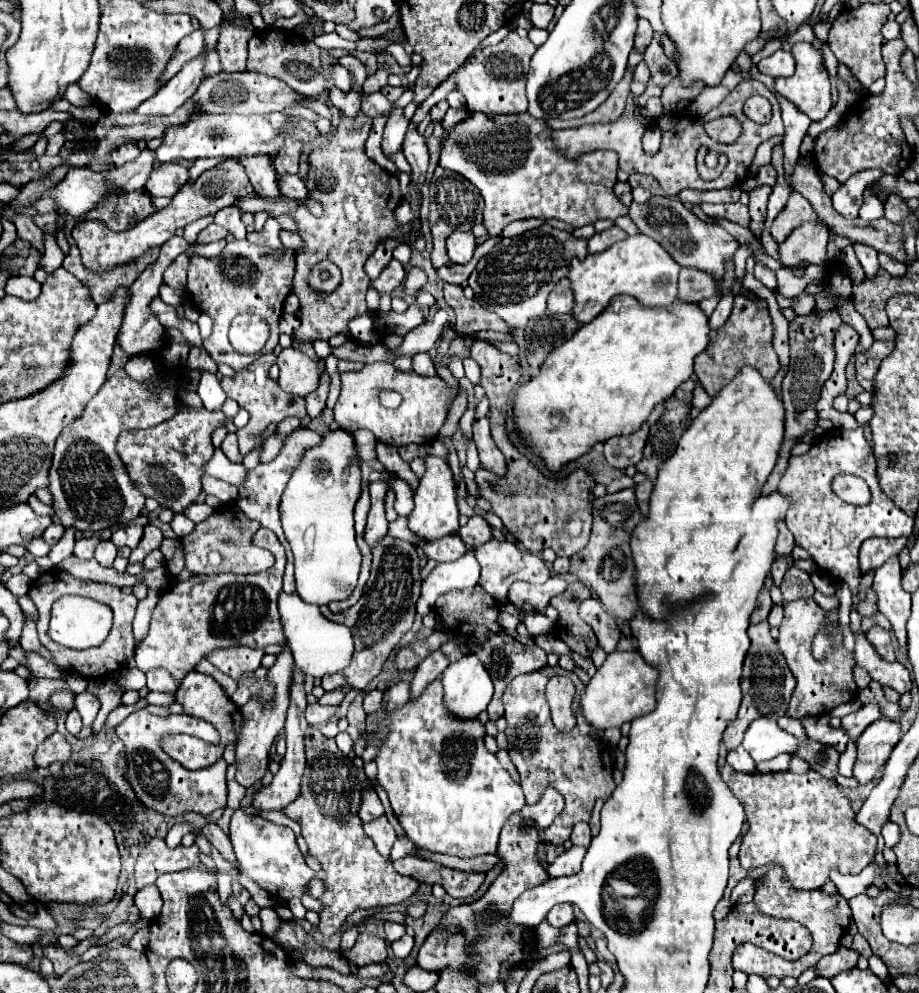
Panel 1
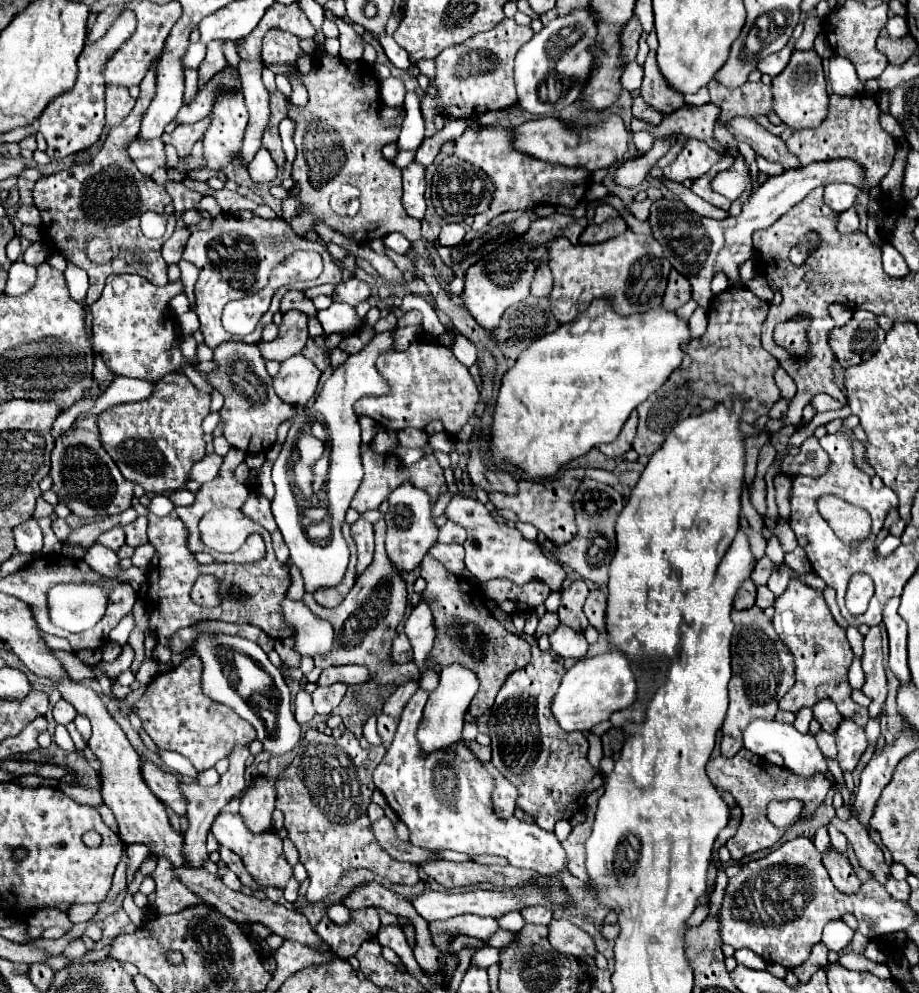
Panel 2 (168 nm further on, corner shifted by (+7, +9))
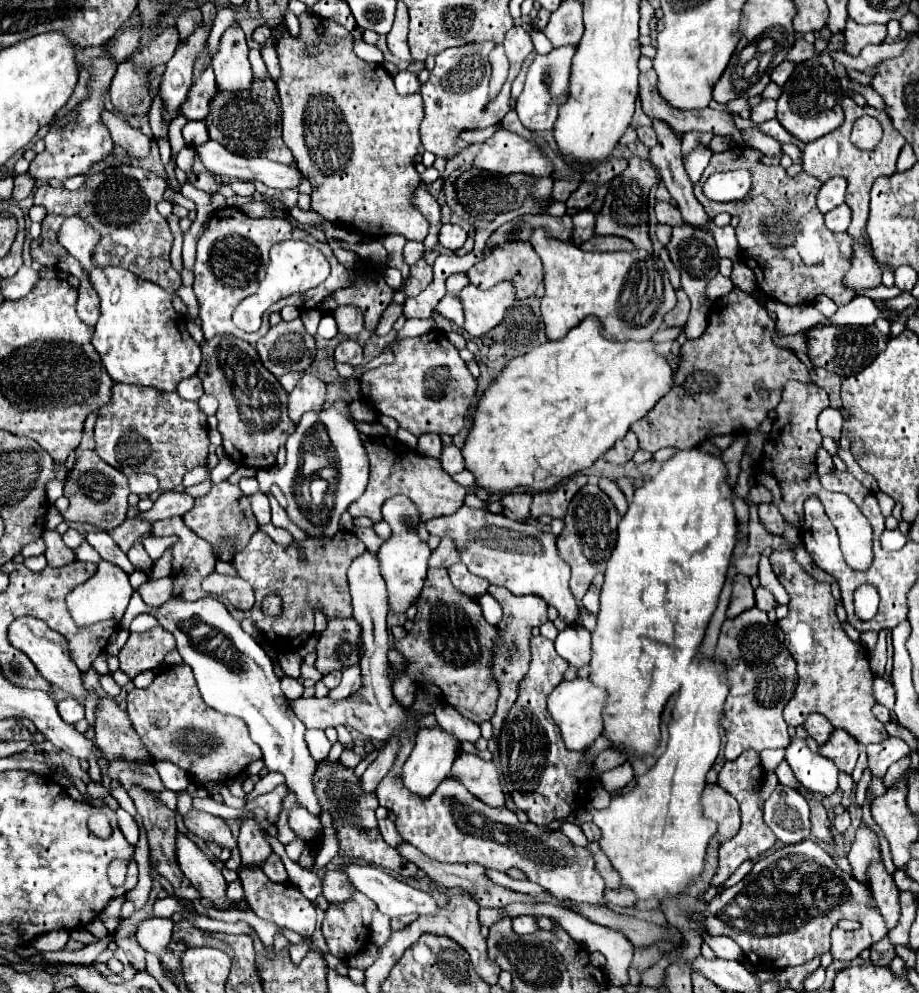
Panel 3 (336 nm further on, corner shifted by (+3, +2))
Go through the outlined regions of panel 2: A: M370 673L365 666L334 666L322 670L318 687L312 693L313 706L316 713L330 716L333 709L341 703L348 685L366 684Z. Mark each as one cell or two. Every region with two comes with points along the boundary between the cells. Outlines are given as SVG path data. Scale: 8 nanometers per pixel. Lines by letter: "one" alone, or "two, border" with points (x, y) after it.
A: two, border (348, 684), (340, 681), (332, 682), (326, 686), (318, 686)

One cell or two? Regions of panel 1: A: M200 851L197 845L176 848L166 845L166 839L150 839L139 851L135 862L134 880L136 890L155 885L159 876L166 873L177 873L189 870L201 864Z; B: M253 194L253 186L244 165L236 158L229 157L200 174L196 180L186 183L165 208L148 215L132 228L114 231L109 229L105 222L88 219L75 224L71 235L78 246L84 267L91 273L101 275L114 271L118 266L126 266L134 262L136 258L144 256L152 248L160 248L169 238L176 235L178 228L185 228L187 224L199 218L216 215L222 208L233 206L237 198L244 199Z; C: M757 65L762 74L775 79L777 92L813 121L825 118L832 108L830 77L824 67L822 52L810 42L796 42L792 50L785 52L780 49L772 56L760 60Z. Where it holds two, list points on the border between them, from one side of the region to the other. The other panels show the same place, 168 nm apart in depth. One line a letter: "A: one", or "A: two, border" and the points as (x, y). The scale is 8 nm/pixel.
A: one
B: one
C: two, border (790, 51), (794, 61), (793, 74), (774, 78)

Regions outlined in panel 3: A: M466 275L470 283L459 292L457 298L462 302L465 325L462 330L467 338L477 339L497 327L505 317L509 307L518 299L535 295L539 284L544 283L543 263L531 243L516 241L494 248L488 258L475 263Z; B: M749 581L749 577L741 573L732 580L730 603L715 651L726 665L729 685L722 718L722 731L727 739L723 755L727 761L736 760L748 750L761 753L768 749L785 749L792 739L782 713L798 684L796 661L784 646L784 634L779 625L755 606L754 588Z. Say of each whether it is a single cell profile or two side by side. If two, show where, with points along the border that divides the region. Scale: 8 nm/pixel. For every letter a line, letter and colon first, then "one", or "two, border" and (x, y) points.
A: two, border (471, 284), (486, 289), (503, 279), (509, 279), (515, 285), (517, 299)
B: two, border (755, 607), (742, 611), (735, 617), (726, 619)

